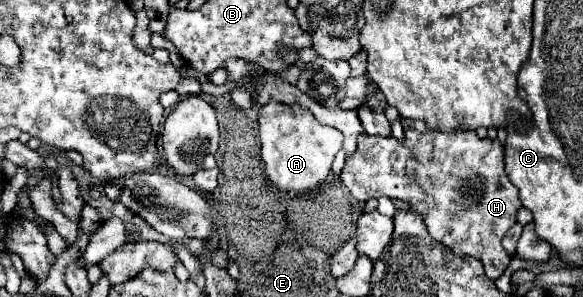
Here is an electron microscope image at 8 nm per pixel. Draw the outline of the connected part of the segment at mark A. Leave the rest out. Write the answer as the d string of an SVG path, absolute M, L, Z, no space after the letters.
M267 103L259 109L259 137L261 137L261 159L265 161L265 171L269 181L279 191L291 193L309 193L319 191L325 183L327 175L331 173L333 157L341 151L343 133L335 127L325 127L313 119L311 111L301 109L299 105L285 105L285 103Z

